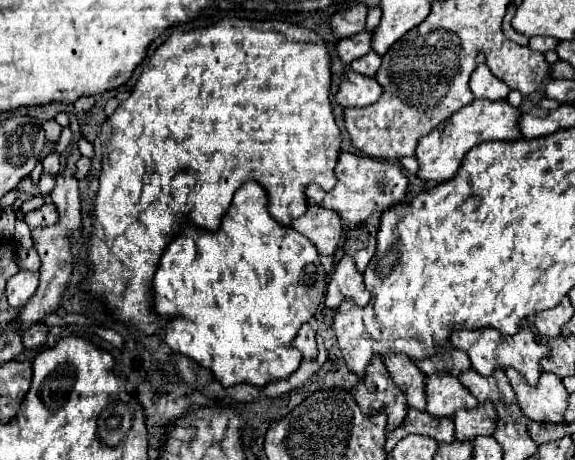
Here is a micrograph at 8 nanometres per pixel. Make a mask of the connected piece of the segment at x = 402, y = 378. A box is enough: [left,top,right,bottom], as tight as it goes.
[383,354,425,410]

